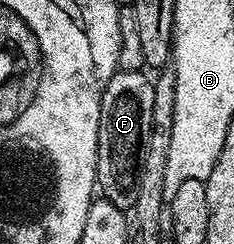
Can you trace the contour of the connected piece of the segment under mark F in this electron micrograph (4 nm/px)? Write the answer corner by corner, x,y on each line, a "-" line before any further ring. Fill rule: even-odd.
117,71
113,79
103,92
101,99
101,111
99,112
99,154
97,155
97,171
95,172
95,184
98,192
113,207
129,211
133,203
137,203
137,191
139,180
143,170
145,159
145,143
149,143
149,127
153,123
153,91
155,90
152,78
146,77
146,72
124,73

